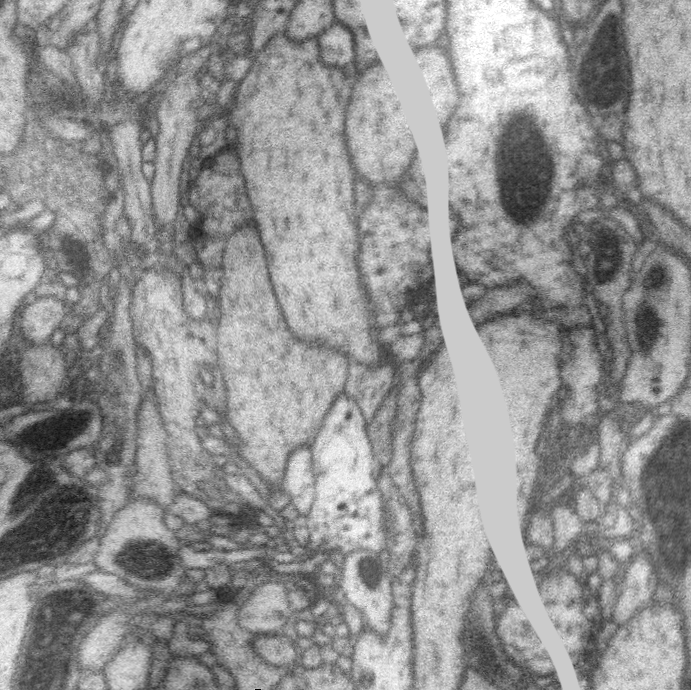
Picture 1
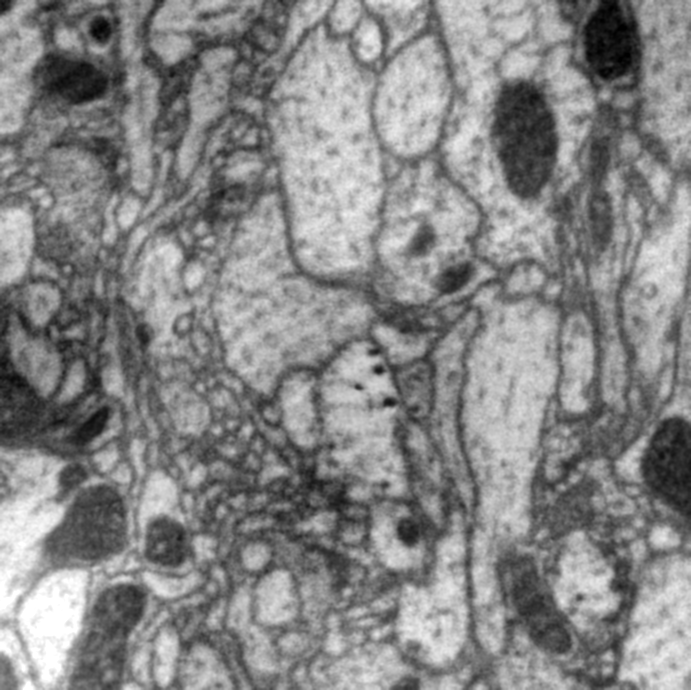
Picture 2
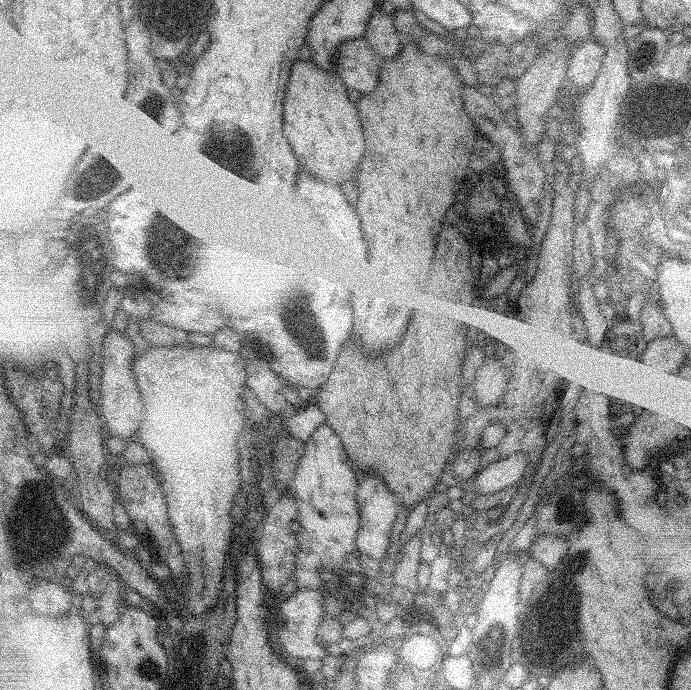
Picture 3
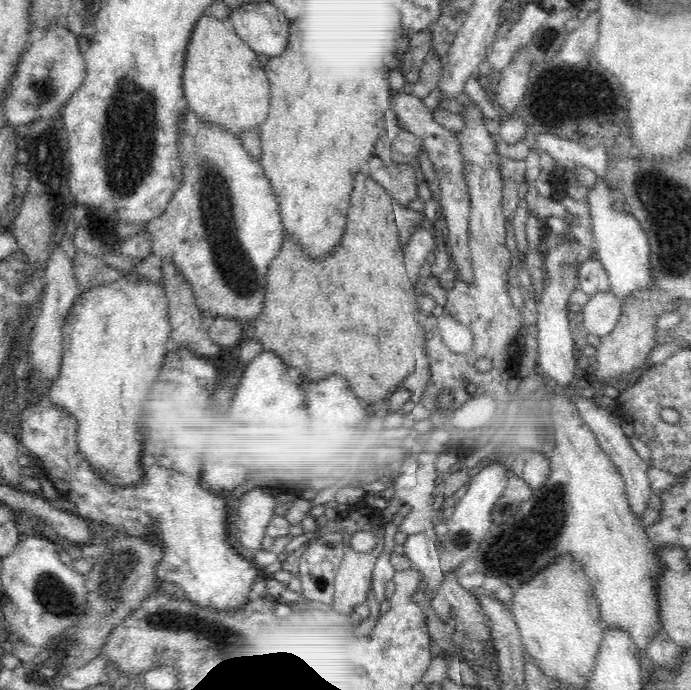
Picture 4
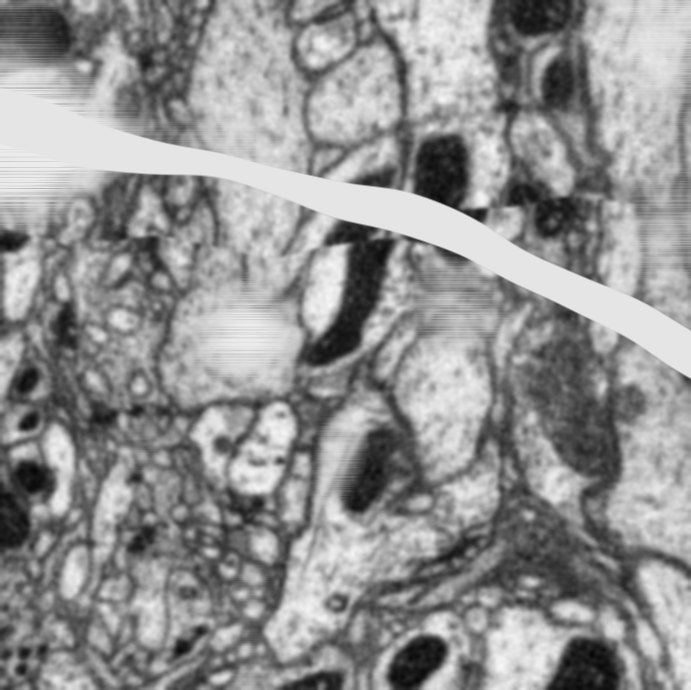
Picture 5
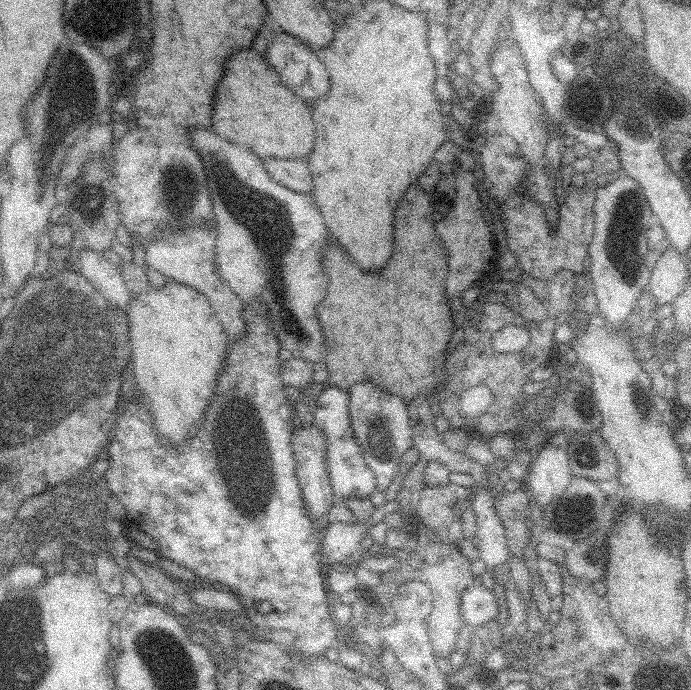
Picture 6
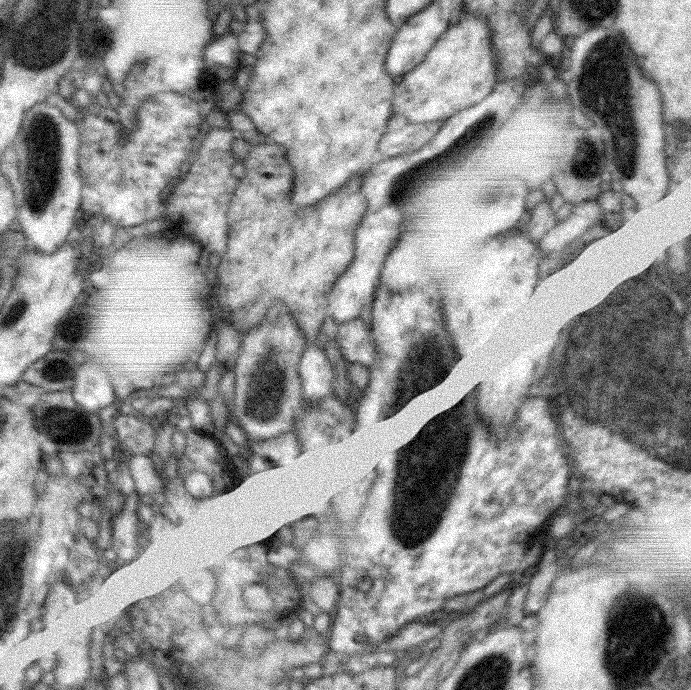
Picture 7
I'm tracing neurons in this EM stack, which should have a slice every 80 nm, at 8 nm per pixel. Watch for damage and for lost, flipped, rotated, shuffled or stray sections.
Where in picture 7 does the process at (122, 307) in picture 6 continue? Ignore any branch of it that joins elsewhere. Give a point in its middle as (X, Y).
(584, 215)

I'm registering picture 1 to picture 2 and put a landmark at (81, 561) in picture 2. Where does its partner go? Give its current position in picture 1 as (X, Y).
(37, 560)

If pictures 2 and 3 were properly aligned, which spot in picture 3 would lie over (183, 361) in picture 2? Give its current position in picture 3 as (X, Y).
(491, 472)

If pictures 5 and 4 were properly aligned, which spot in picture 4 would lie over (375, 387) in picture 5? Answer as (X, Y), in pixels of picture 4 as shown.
(183, 328)

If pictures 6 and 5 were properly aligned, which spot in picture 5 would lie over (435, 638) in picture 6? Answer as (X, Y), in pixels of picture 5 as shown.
(162, 620)

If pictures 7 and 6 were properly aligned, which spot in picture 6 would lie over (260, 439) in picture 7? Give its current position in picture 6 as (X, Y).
(374, 471)

